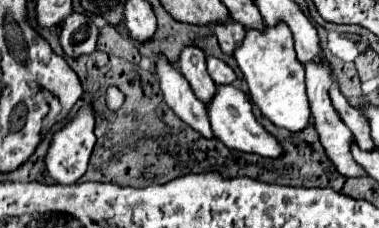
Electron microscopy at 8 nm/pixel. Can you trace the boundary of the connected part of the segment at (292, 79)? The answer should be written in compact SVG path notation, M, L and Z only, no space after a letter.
M278 21L274 27L264 25L262 31L246 29L244 41L234 49L234 59L250 87L250 99L258 105L264 117L288 131L302 131L308 125L310 105L304 85L304 67L296 59L292 33L284 21Z

